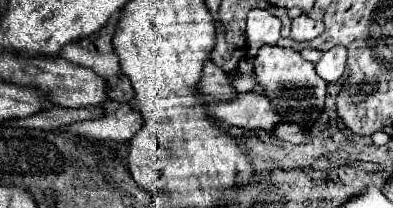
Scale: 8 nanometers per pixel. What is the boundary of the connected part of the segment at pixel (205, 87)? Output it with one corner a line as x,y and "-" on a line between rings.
211,60
205,64
203,68
203,78
199,84
199,90
213,102
229,102
233,98
237,98
237,90
231,86
229,76
215,66

